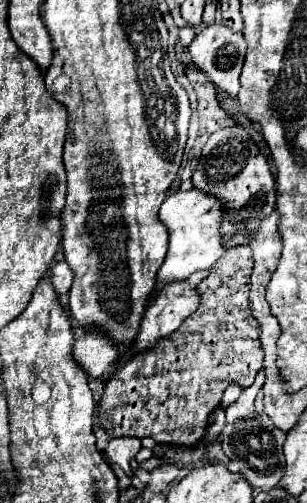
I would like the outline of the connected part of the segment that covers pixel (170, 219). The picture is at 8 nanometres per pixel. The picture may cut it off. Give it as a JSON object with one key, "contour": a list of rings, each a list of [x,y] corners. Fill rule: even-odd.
{"contour":[[[190,189],[186,193],[176,191],[168,195],[166,201],[162,203],[160,221],[168,229],[170,249],[156,277],[156,285],[154,285],[156,293],[170,283],[188,279],[194,271],[210,269],[224,253],[224,239],[218,231],[222,221],[222,203],[214,201],[214,197],[206,193],[198,193],[198,189]]]}

